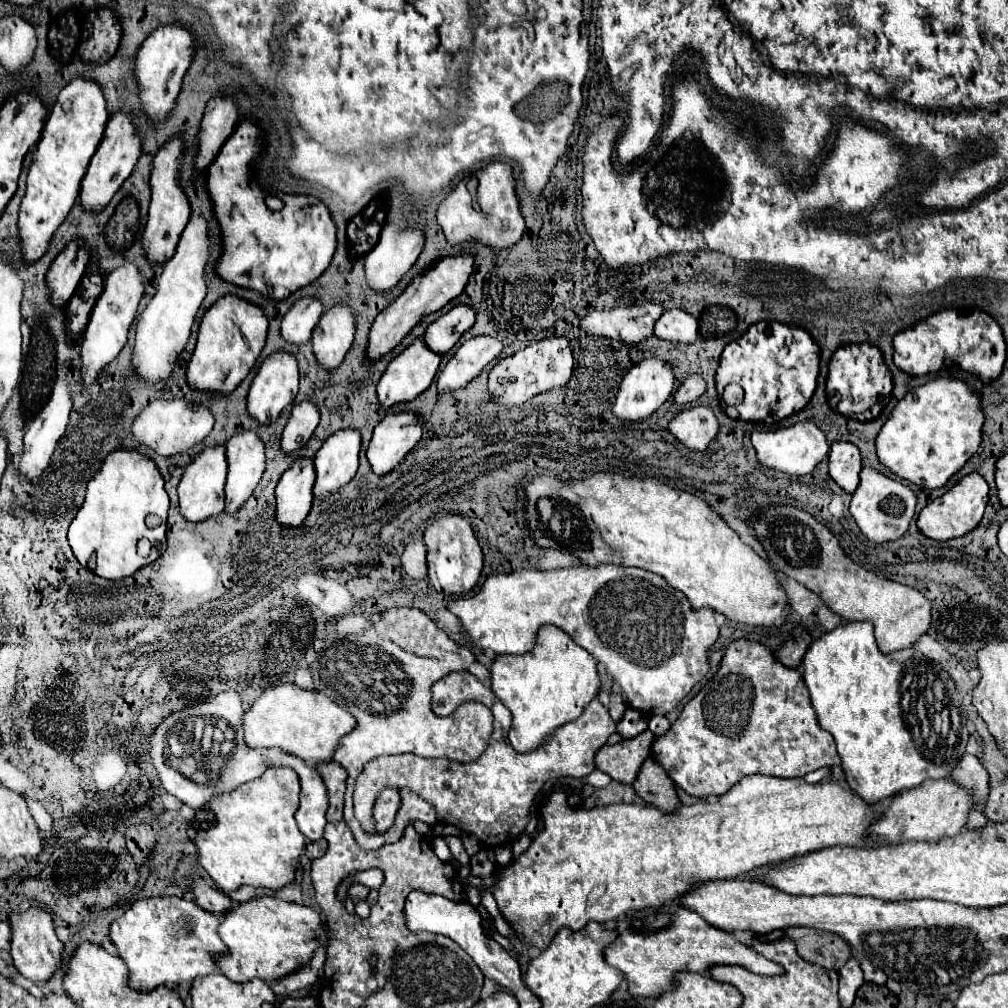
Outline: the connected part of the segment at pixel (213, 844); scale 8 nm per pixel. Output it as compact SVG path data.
M268 767L262 777L236 787L230 793L214 795L200 811L196 811L194 825L196 825L196 853L198 865L216 881L216 885L230 893L240 885L252 885L258 889L282 889L284 885L294 881L294 871L298 857L304 849L304 835L300 833L294 813L298 809L298 773L290 767Z

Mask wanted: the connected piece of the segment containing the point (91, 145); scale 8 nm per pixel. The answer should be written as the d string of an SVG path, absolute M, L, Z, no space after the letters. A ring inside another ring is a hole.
M78 75L58 93L58 99L52 105L52 113L48 115L46 127L42 131L42 139L36 145L34 161L28 173L28 189L20 205L18 221L22 255L26 261L34 261L46 251L54 231L62 225L68 211L72 209L80 193L80 181L98 149L98 143L102 141L106 121L106 99L98 81Z

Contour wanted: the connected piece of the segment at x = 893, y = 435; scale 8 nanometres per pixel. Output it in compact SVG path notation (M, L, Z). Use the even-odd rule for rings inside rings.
M936 377L906 393L876 439L878 459L898 477L924 489L938 489L958 473L982 443L984 413L980 397L958 377Z

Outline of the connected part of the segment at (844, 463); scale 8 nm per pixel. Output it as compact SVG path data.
M838 441L830 449L830 477L848 493L854 493L858 487L858 473L862 469L860 451L854 443Z

